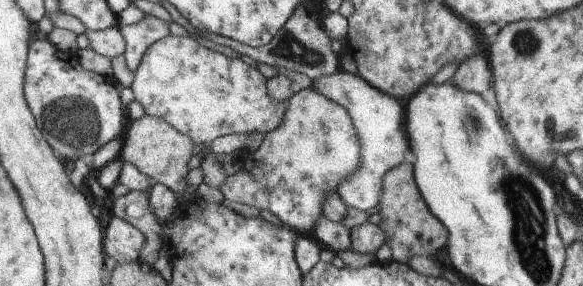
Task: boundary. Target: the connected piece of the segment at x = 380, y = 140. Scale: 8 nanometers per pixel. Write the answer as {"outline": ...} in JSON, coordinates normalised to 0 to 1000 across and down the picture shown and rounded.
{"outline":[[[587,245],[566,262],[549,266],[537,283],[532,304],[542,304],[544,318],[580,357],[590,381],[599,388],[605,434],[614,451],[614,479],[619,521],[624,524],[626,570],[619,587],[597,615],[578,654],[576,675],[593,706],[597,724],[626,734],[652,717],[654,689],[659,685],[659,626],[669,598],[688,570],[703,556],[705,500],[700,472],[700,395],[693,374],[659,325],[635,297],[617,259],[605,262]]]}

